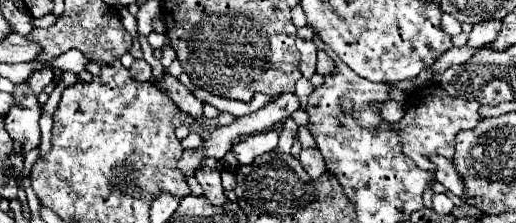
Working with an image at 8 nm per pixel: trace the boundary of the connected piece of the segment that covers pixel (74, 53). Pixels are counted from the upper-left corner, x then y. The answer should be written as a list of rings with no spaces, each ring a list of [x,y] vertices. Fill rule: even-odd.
[[[71,49],[67,53],[51,60],[47,67],[60,68],[63,72],[80,73],[83,69],[86,70],[88,59],[77,49]]]

